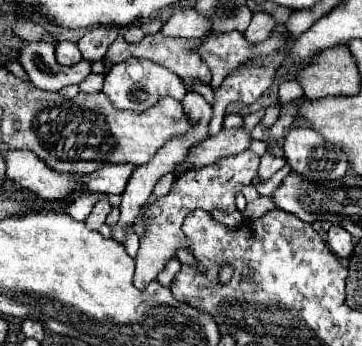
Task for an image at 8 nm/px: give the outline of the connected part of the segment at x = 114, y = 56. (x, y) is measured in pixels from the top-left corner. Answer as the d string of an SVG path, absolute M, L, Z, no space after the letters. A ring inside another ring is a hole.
M160 32L158 34L150 34L146 36L142 42L136 42L136 44L130 44L126 42L122 36L118 36L118 40L108 48L108 58L116 64L116 62L124 62L128 58L144 58L144 60L152 60L160 66L166 66L170 68L172 72L176 72L184 84L186 84L186 90L192 90L198 82L202 84L210 84L210 70L208 66L204 64L204 60L200 58L200 54L196 52L200 46L200 40L188 40L188 38L172 38L172 36L162 36Z

